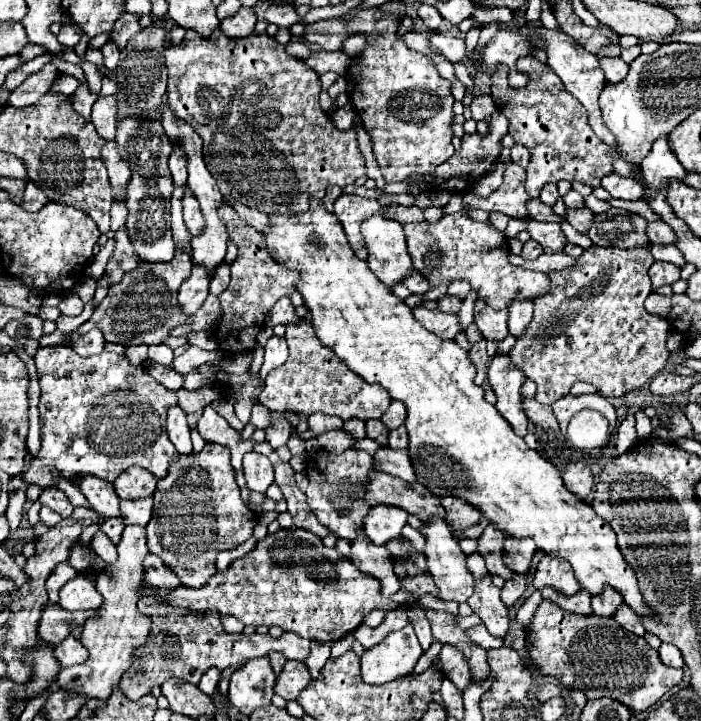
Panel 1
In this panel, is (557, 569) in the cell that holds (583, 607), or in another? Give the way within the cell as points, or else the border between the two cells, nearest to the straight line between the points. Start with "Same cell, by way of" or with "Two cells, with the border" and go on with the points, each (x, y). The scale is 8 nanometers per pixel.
Two cells, with the border (541, 592), (542, 589), (552, 588), (555, 592), (562, 593), (563, 596), (574, 596), (581, 589)

